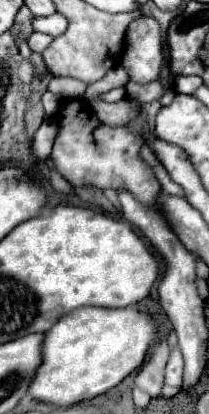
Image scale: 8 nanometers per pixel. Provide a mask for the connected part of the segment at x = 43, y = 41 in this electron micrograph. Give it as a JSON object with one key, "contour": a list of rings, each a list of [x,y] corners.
{"contour":[[[32,33],[32,35],[28,37],[28,47],[30,47],[32,51],[36,51],[36,53],[42,53],[42,51],[50,45],[50,41],[52,41],[52,37],[46,35],[46,33]]]}

